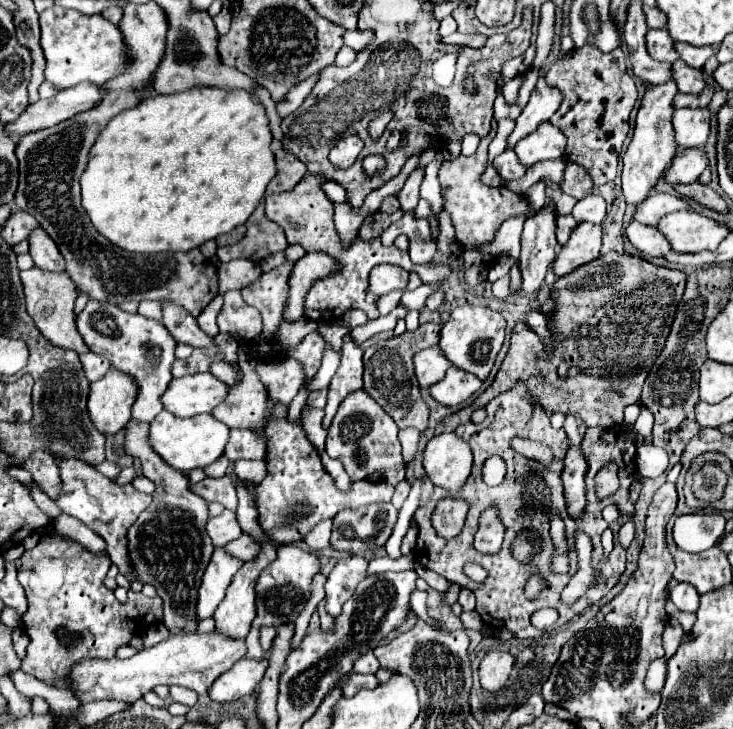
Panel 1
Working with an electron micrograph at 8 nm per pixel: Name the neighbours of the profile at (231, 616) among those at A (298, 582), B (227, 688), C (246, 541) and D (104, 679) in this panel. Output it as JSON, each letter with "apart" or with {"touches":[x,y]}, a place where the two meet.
{"A":{"touches":[256,591]},"B":"apart","C":{"touches":[257,554]},"D":{"touches":[228,635]}}

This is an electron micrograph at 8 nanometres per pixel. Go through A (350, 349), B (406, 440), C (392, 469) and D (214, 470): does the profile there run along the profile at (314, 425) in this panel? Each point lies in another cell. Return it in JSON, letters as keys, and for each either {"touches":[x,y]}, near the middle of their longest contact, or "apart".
{"A":{"touches":[321,421]},"B":"apart","C":{"touches":[324,440]},"D":"apart"}

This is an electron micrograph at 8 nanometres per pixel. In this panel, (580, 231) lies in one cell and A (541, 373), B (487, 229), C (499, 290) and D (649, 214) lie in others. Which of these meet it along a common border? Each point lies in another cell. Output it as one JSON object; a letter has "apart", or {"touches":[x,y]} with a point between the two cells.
{"A":{"touches":[578,267]},"B":"apart","C":"apart","D":"apart"}

